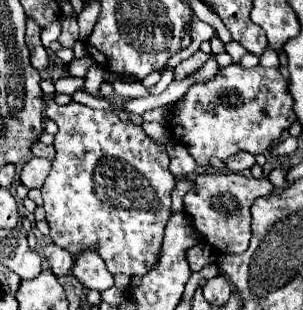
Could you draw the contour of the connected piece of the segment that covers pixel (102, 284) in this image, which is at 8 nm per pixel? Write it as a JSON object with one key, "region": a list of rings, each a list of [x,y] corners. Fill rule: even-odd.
{"region":[[[84,253],[84,257],[76,257],[76,265],[72,269],[72,275],[92,291],[106,291],[114,285],[112,273],[108,273],[104,261],[96,257],[94,253]]]}

